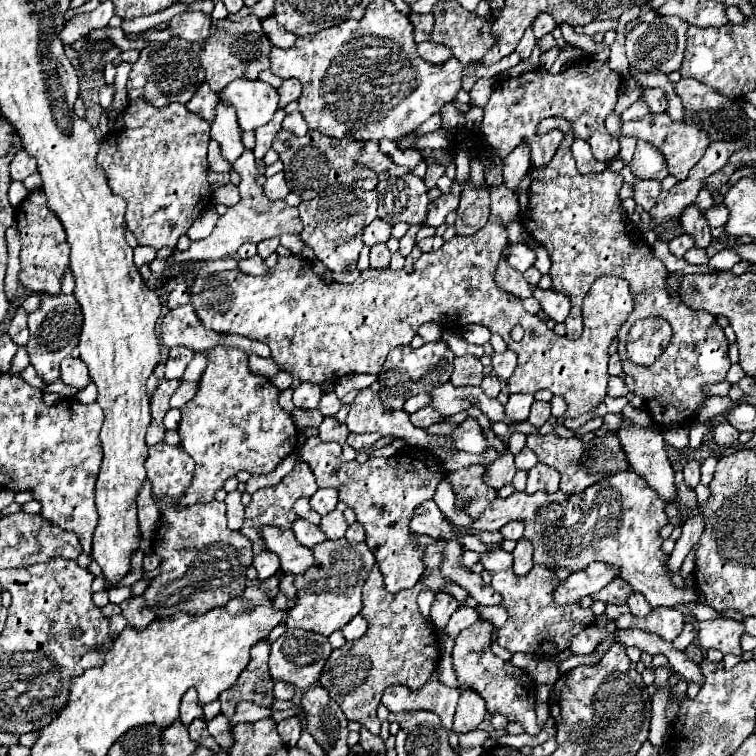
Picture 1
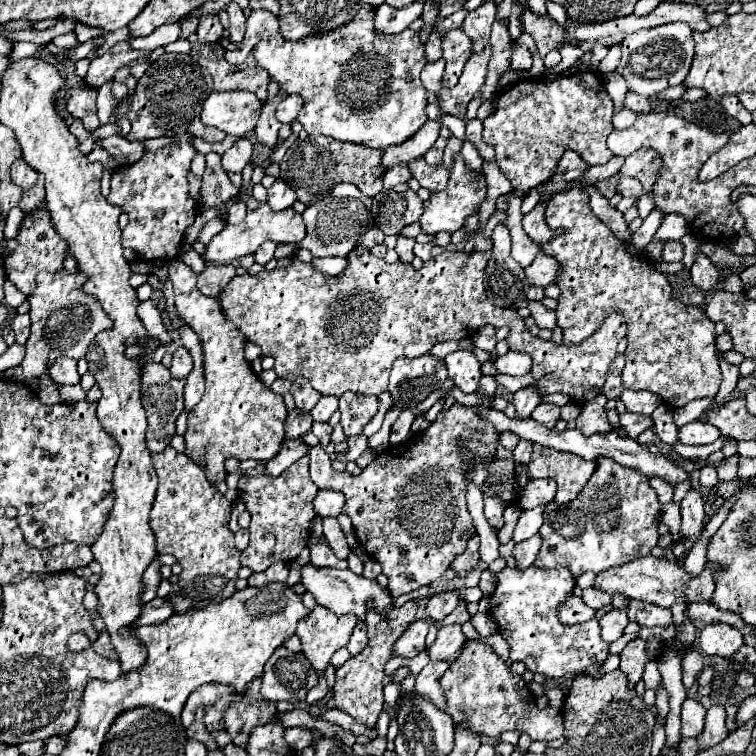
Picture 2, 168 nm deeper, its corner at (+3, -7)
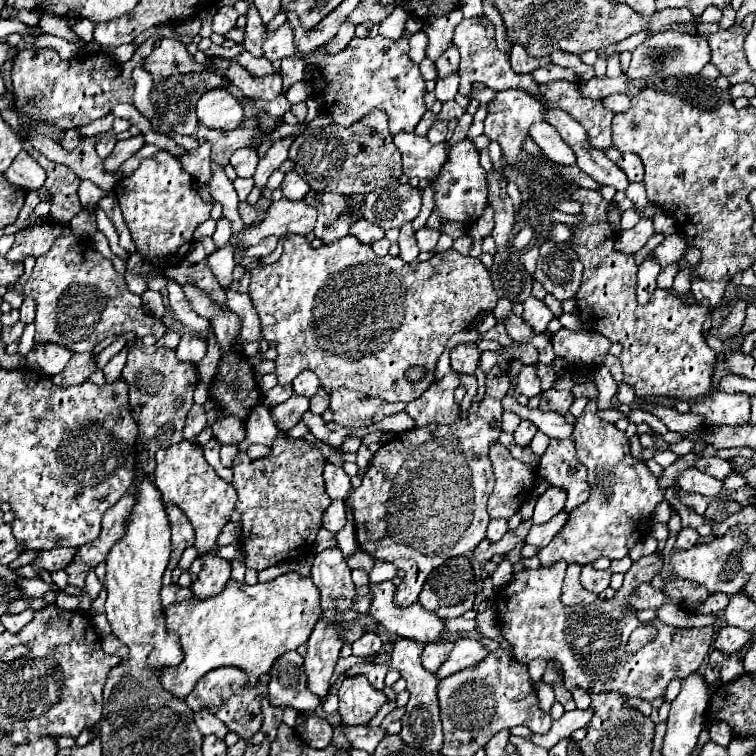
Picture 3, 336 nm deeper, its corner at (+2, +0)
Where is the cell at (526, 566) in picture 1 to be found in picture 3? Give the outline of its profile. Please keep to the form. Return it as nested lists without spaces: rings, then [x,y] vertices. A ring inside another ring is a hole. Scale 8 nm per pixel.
[[[562,511],[562,513],[554,515],[548,523],[532,525],[532,529],[530,529],[528,537],[526,537],[526,543],[528,543],[528,545],[536,545],[536,547],[542,549],[542,547],[546,547],[546,545],[552,541],[552,537],[554,537],[566,523],[568,523],[568,515]]]

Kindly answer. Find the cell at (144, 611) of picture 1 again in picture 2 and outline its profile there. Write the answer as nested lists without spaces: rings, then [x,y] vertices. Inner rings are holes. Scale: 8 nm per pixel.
[[[155,598],[155,600],[147,602],[147,604],[141,608],[139,618],[135,620],[135,628],[149,626],[149,624],[161,624],[161,622],[165,622],[171,614],[173,614],[171,606],[169,606],[163,598]]]

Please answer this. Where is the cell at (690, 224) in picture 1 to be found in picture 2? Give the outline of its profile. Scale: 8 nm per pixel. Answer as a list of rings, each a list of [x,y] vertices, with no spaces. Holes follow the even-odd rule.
[[[697,252],[695,262],[689,272],[691,272],[693,284],[699,286],[703,292],[711,292],[719,286],[719,270],[713,266],[713,262],[703,252]]]

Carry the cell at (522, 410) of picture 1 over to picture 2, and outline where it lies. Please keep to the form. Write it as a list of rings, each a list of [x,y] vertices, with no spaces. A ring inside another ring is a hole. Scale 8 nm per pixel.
[[[521,388],[521,390],[517,390],[515,394],[513,394],[513,406],[515,406],[515,412],[517,412],[517,418],[529,418],[531,416],[531,412],[539,406],[539,402],[541,402],[541,396],[539,394],[535,394],[535,390],[525,390],[525,388]]]

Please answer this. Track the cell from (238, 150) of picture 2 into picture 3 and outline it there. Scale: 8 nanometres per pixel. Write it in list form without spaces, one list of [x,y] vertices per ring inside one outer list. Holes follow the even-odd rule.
[[[244,147],[240,151],[234,151],[230,165],[236,169],[238,177],[252,177],[258,165],[258,155],[250,147]]]

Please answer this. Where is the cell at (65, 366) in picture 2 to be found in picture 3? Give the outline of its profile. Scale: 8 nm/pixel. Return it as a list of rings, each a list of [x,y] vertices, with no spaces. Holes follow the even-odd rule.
[[[38,343],[24,355],[28,367],[48,377],[58,375],[68,365],[70,357],[72,357],[72,351],[56,343]]]

